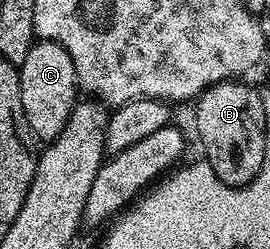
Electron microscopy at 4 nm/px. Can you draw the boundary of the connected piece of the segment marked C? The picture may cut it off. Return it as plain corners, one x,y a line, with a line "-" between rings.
36,39
25,54
25,62
18,65
21,86
21,106
25,110
25,122
29,122
32,137
39,142
50,142
65,130
69,114
77,103
77,81
73,58
57,41

